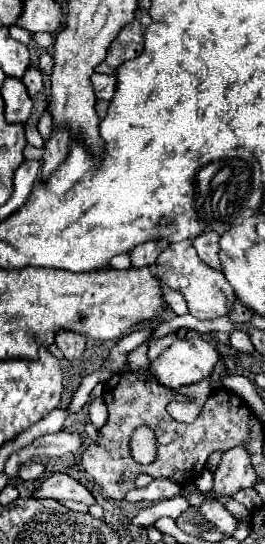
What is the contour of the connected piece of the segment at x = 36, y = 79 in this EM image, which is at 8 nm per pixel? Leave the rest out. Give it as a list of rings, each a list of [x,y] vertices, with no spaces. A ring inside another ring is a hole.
[[[29,66],[27,76],[23,76],[23,84],[27,86],[27,92],[33,98],[35,94],[39,94],[43,90],[43,76],[41,76],[41,72],[37,68]]]

